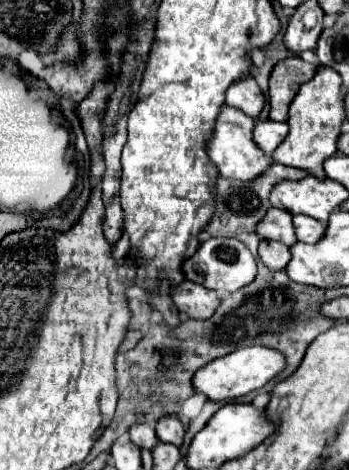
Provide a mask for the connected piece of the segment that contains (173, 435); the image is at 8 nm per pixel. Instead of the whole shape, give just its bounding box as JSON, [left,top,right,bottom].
[155,415,185,447]

